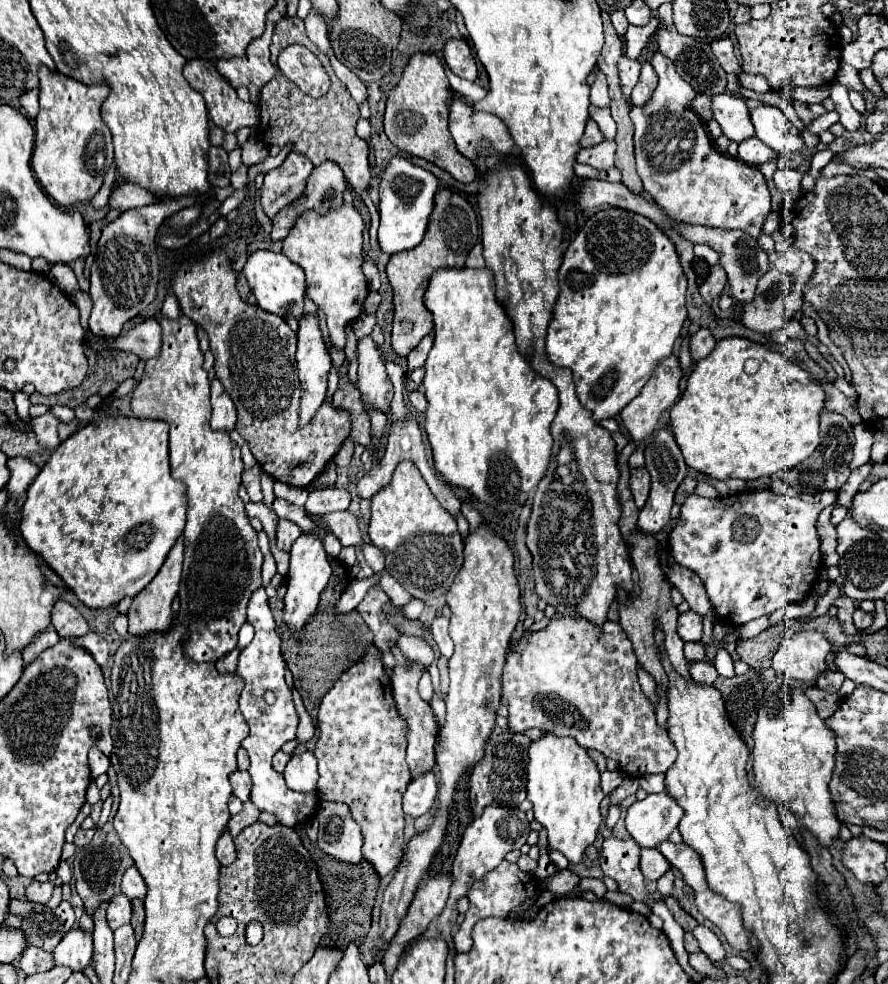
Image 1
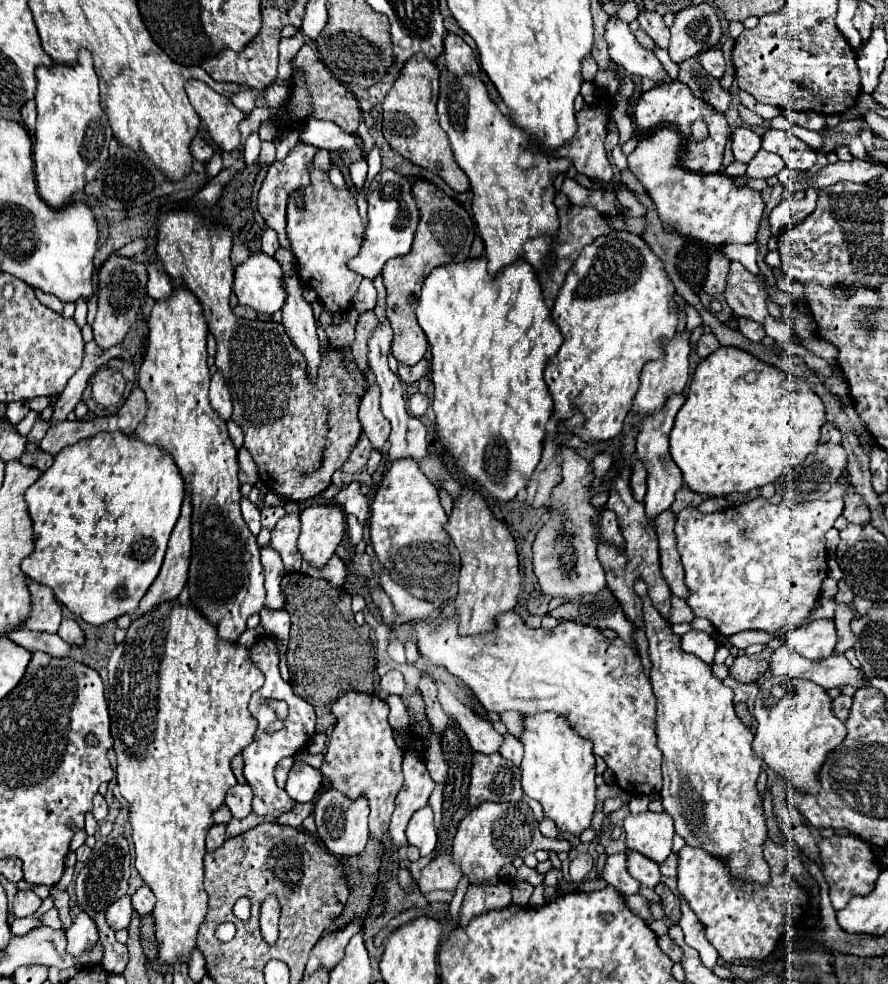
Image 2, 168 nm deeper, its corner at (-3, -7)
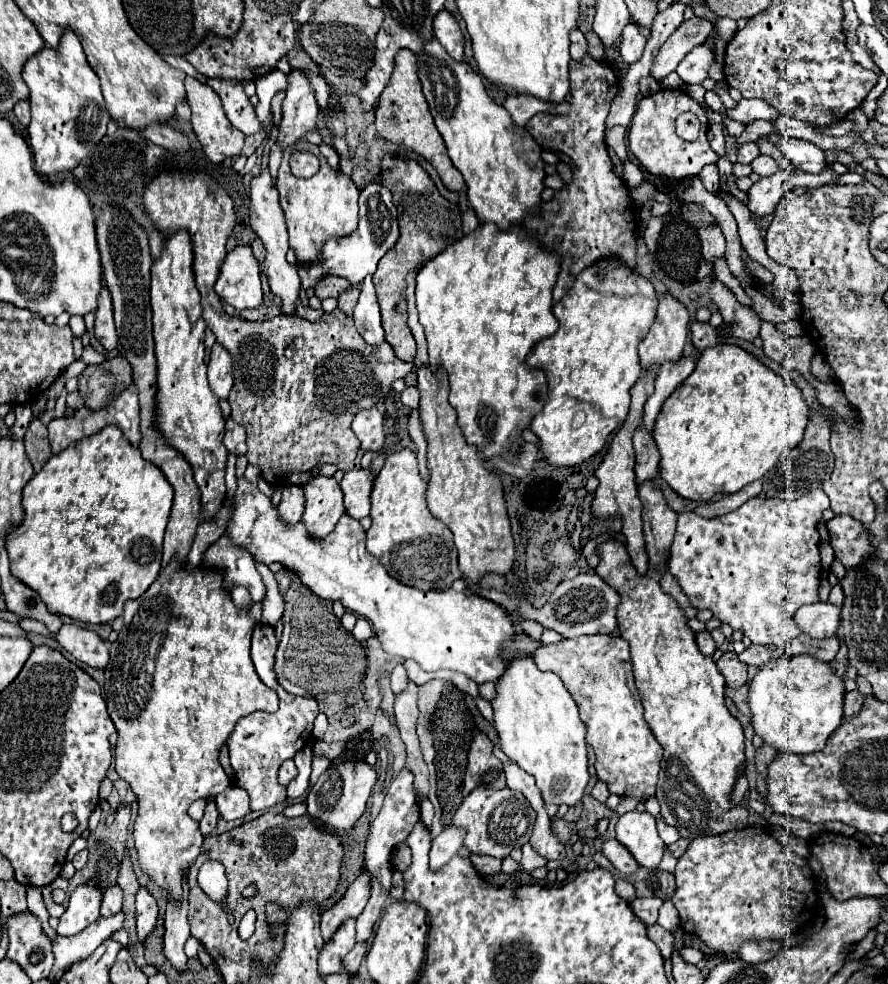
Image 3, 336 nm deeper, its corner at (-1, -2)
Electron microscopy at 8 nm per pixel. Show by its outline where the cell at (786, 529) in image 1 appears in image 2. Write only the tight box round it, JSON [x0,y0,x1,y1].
[674,478,848,634]

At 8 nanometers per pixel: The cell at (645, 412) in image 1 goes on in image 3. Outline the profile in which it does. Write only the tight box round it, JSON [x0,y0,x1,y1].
[638,293,688,369]

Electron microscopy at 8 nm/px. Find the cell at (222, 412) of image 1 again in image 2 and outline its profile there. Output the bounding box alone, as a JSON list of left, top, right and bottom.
[210,372,232,420]

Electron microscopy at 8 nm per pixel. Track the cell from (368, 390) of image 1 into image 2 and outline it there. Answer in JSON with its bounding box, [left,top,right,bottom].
[358,384,390,450]

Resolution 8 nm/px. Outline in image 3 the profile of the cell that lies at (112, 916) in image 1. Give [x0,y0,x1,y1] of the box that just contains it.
[100,885,122,917]

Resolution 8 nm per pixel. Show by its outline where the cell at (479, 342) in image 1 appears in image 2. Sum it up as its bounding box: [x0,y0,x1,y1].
[416,256,562,502]

